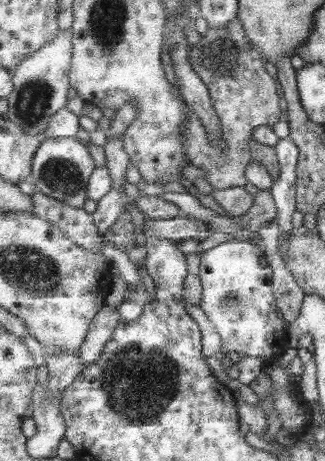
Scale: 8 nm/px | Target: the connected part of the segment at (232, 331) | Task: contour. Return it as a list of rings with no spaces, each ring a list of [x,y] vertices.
[[[229,239],[202,254],[200,278],[203,285],[201,309],[217,326],[226,355],[273,359],[285,349],[279,347],[287,321],[281,319],[273,294],[274,269],[263,247],[251,241]]]

